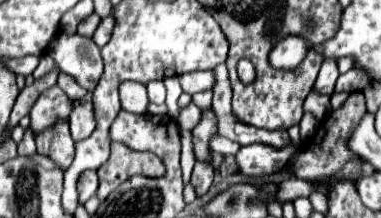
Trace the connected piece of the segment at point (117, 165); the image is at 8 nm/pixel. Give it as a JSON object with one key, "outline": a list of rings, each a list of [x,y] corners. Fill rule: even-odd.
{"outline":[[[111,143],[111,157],[97,169],[97,173],[99,173],[97,197],[99,201],[103,201],[129,177],[133,175],[163,177],[165,167],[163,161],[153,153],[139,153],[131,151],[123,143]]]}

